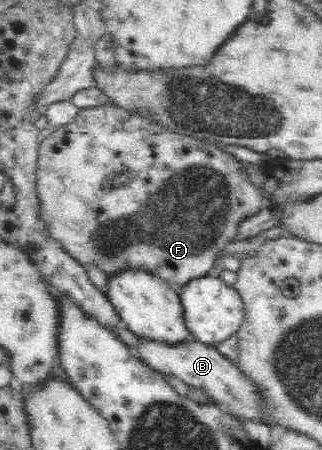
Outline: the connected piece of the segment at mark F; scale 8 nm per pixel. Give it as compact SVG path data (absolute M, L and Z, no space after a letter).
M114 103L100 104L77 108L75 115L67 122L53 128L53 132L39 142L38 156L38 193L42 199L43 217L50 227L52 236L64 243L66 250L82 264L96 264L104 272L111 273L128 265L144 267L158 275L162 275L169 283L186 284L191 278L209 274L216 255L233 240L236 226L241 220L260 212L263 188L253 184L246 170L246 162L242 162L218 146L213 140L199 140L196 137L170 132L165 127L142 116L121 110Z

